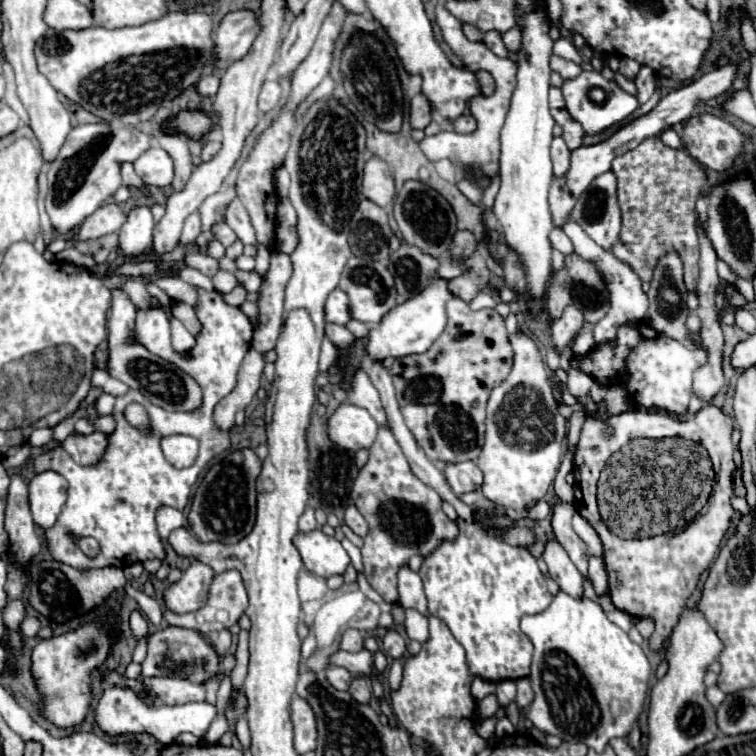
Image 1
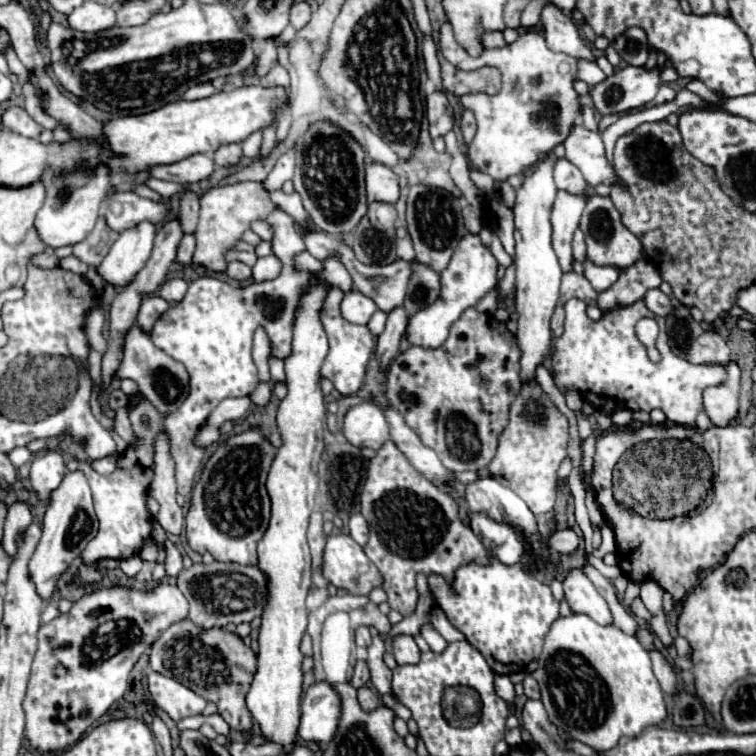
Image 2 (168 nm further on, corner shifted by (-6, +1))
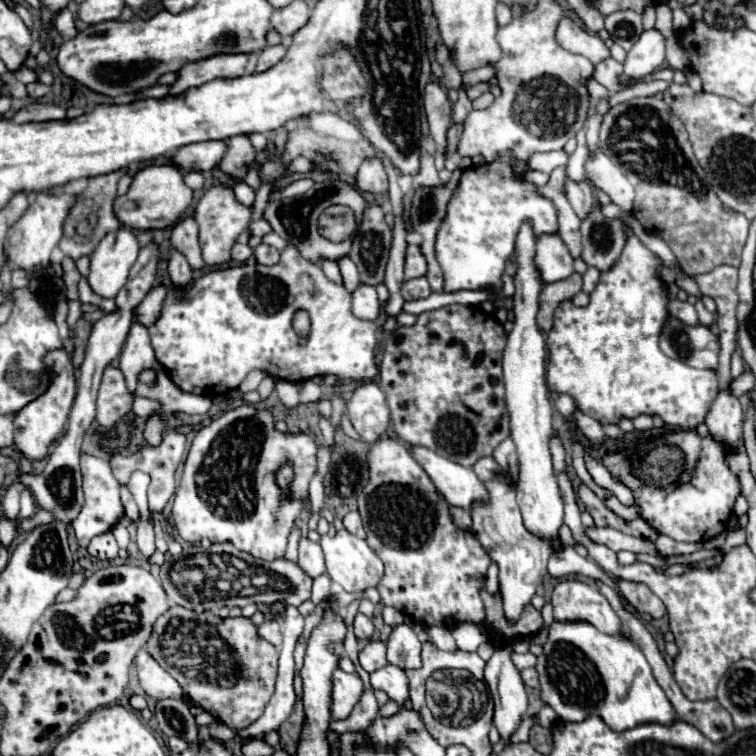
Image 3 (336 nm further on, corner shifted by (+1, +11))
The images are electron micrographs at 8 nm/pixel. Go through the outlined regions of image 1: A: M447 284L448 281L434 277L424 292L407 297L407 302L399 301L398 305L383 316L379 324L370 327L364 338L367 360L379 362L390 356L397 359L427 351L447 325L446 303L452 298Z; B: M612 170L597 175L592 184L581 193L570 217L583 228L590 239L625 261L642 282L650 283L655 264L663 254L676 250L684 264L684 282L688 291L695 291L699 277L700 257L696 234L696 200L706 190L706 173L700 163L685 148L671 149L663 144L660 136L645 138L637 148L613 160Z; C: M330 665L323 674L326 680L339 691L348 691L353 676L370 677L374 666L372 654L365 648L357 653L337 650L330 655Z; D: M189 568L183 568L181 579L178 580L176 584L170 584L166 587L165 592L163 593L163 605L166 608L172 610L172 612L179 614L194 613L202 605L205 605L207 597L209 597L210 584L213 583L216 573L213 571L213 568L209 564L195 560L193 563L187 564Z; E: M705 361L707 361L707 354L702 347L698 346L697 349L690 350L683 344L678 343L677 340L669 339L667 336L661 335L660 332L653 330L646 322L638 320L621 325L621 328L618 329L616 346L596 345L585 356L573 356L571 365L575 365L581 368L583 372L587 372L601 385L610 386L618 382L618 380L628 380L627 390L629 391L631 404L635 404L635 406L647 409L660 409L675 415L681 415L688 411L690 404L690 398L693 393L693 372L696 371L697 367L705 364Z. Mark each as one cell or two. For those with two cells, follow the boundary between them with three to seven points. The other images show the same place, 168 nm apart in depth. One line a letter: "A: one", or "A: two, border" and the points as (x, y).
A: one
B: two, border (612, 169), (616, 176), (616, 198), (621, 214), (621, 225), (618, 237), (610, 250)
C: two, border (330, 665), (344, 667), (353, 675)
D: one
E: one

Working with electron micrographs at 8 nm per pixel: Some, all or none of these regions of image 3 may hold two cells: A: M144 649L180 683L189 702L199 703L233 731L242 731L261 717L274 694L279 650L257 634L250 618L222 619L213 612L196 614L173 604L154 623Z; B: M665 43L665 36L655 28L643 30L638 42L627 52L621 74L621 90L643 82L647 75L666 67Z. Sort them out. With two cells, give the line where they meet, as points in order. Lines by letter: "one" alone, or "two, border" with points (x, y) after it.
A: one
B: one

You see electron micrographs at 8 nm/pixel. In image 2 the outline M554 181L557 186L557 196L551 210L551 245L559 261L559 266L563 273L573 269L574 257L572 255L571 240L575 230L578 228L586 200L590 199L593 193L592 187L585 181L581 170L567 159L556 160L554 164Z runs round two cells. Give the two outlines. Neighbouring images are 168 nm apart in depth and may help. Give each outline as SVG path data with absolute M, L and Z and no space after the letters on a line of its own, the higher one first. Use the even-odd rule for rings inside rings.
M567 159L556 160L554 164L554 181L557 190L582 196L585 200L590 199L592 196L593 189L585 181L581 170Z
M558 190L551 210L551 245L563 273L573 269L571 240L578 228L586 200L582 196L572 195Z

